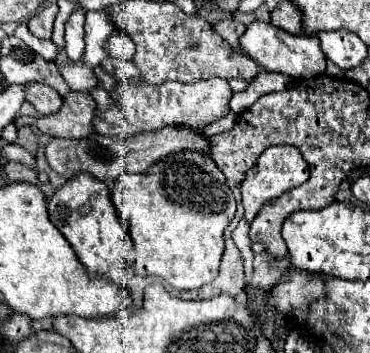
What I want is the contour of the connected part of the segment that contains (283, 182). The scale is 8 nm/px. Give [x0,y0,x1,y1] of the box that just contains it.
[241,145,309,223]

